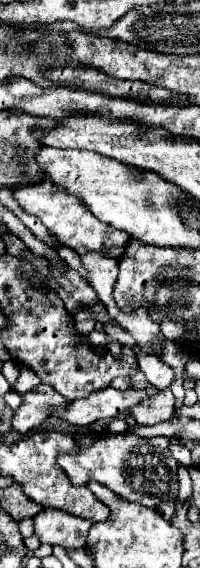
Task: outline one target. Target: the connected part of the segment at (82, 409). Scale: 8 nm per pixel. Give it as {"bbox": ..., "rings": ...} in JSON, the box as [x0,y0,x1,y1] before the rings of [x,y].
{"bbox":[51,387,147,425],"rings":[[[113,387],[103,389],[99,393],[91,393],[89,397],[67,401],[65,407],[51,407],[51,415],[59,417],[71,425],[91,425],[99,419],[115,419],[125,417],[127,409],[147,399],[147,393],[143,389],[127,389],[117,391]]]}

